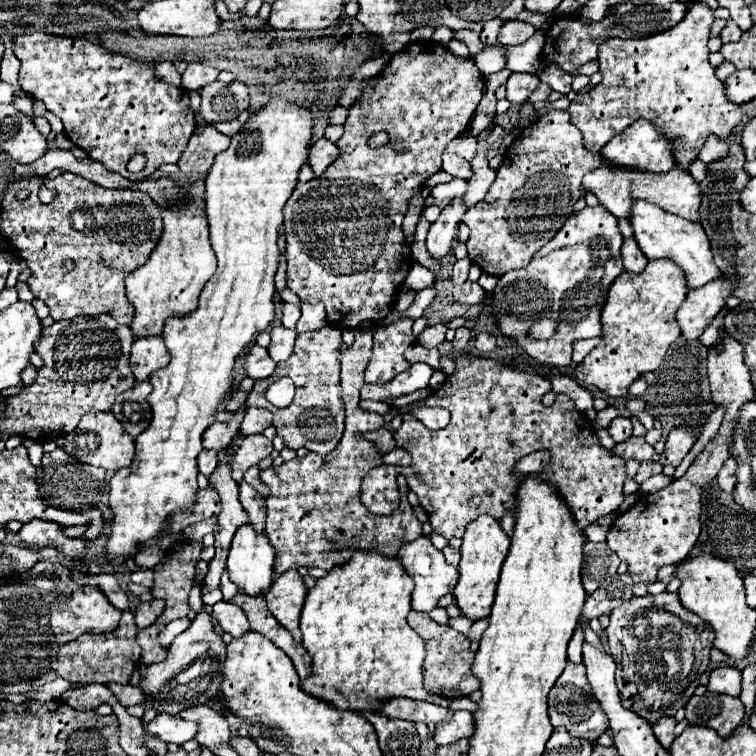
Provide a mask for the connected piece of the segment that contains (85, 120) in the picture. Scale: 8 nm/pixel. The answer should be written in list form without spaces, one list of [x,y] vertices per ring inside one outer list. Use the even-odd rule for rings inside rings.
[[[31,32],[13,36],[13,54],[21,60],[19,84],[35,100],[41,100],[49,112],[61,118],[67,138],[83,148],[89,158],[105,164],[111,172],[117,172],[133,182],[149,178],[161,164],[177,164],[189,136],[195,130],[193,110],[189,106],[189,92],[171,84],[165,84],[153,76],[153,64],[135,62],[127,56],[107,52],[103,46],[91,44],[81,38],[53,36],[45,32]],[[141,150],[147,156],[147,166],[143,172],[131,174],[125,166],[129,158]]]

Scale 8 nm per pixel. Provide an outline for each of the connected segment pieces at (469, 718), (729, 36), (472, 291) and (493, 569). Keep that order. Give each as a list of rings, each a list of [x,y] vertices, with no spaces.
[[[467,710],[453,712],[449,722],[439,722],[435,728],[433,740],[437,744],[453,744],[461,738],[469,738],[473,734],[473,714]]]
[[[729,18],[729,20],[727,20],[727,26],[725,26],[723,32],[721,32],[723,44],[727,44],[727,42],[737,42],[739,38],[741,38],[741,30],[739,30],[737,24],[733,24],[733,20]]]
[[[467,280],[461,286],[453,286],[453,298],[459,304],[483,304],[487,294],[485,294],[485,290],[477,282]]]
[[[479,516],[465,530],[463,546],[461,546],[461,562],[459,562],[459,580],[457,580],[457,586],[453,588],[451,594],[453,594],[455,604],[459,606],[461,614],[473,622],[487,618],[491,614],[501,564],[507,558],[509,544],[511,544],[511,540],[503,532],[501,524],[489,516]]]

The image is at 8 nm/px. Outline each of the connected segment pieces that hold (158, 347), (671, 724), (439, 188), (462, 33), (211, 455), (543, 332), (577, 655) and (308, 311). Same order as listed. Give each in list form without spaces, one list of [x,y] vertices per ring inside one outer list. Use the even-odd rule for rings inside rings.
[[[161,336],[137,338],[131,350],[131,370],[137,382],[147,380],[155,370],[169,364],[169,352]]]
[[[661,718],[655,726],[653,726],[653,732],[655,732],[655,738],[659,740],[659,744],[665,748],[665,750],[669,750],[671,748],[671,744],[673,744],[673,740],[675,740],[675,720],[673,718]]]
[[[455,178],[447,184],[437,184],[435,188],[431,188],[431,196],[433,196],[433,200],[441,200],[441,202],[447,200],[449,202],[449,200],[465,194],[465,190],[467,190],[467,182]]]
[[[462,29],[454,31],[454,37],[456,39],[462,40],[465,42],[469,50],[471,51],[472,57],[482,50],[482,42],[480,41],[479,35],[477,32],[470,29]]]
[[[203,450],[199,456],[197,456],[197,468],[203,476],[209,476],[217,466],[217,452],[213,450]]]
[[[537,320],[533,322],[533,328],[529,328],[529,338],[533,340],[549,340],[549,332],[555,332],[557,324],[549,324],[549,320]]]
[[[577,628],[575,630],[575,634],[573,634],[573,638],[571,638],[571,642],[569,642],[569,662],[573,662],[573,664],[579,664],[581,662],[581,646],[583,646],[583,640],[585,640],[585,636],[583,636],[583,630],[581,628]]]
[[[301,304],[301,320],[297,324],[297,332],[309,332],[309,330],[319,330],[327,324],[327,316],[323,310],[323,304]]]

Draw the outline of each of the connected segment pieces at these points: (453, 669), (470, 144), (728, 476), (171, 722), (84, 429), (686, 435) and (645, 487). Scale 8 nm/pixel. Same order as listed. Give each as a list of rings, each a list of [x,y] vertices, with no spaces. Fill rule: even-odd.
[[[411,610],[407,620],[409,620],[409,626],[425,640],[427,658],[423,664],[423,674],[425,674],[423,684],[431,694],[437,694],[443,698],[459,698],[479,690],[481,682],[471,674],[471,664],[475,654],[469,650],[469,640],[461,632],[453,630],[447,624],[437,624],[427,614],[417,610]]]
[[[471,136],[469,138],[455,138],[453,142],[449,142],[447,150],[463,156],[465,160],[473,160],[477,154],[477,140]]]
[[[733,458],[725,460],[723,468],[717,474],[717,482],[725,492],[731,492],[735,488],[735,470],[737,470],[737,462]]]
[[[157,714],[145,728],[149,736],[155,736],[163,742],[173,742],[173,744],[183,744],[191,740],[197,734],[197,724],[185,722],[179,716],[169,716],[169,714]]]
[[[87,412],[81,418],[79,426],[73,432],[69,432],[65,438],[67,438],[67,444],[63,446],[63,450],[75,460],[81,460],[83,464],[93,464],[93,466],[101,466],[105,470],[117,472],[133,462],[135,440],[123,430],[121,422],[113,416],[113,412]]]
[[[687,426],[671,430],[669,438],[665,442],[665,450],[659,456],[659,464],[663,464],[663,466],[669,464],[669,466],[677,468],[693,444],[695,444],[695,434]]]
[[[657,474],[649,480],[645,480],[641,486],[639,486],[639,492],[641,494],[651,494],[651,492],[659,492],[663,490],[667,484],[671,484],[671,478],[669,476],[663,476],[663,474]]]

